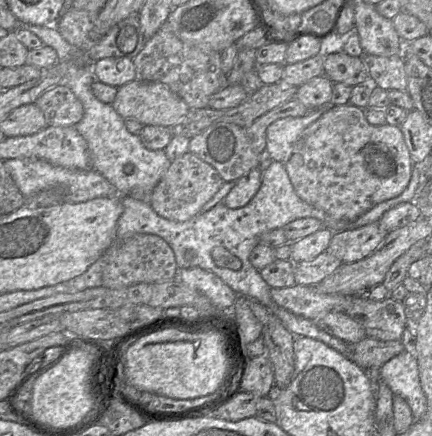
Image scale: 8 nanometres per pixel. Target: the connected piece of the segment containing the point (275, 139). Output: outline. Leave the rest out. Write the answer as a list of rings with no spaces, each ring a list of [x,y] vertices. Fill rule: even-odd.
[[[324,108],[312,110],[301,117],[286,117],[272,122],[266,129],[265,156],[268,160],[285,164],[290,158],[293,146],[300,134],[315,122]]]

